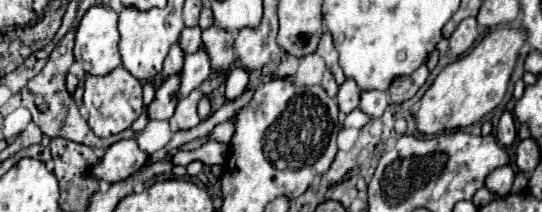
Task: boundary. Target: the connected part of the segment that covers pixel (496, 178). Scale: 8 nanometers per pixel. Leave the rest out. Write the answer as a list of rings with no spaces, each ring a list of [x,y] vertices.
[[[501,166],[501,168],[493,170],[493,172],[487,176],[485,186],[487,186],[493,194],[499,194],[499,196],[507,194],[507,192],[511,190],[511,186],[513,186],[513,170],[511,170],[511,166]]]

